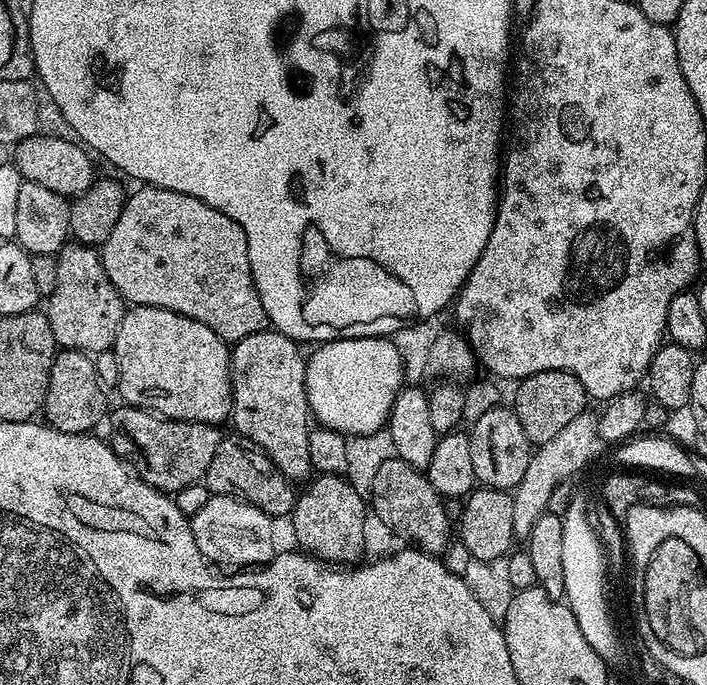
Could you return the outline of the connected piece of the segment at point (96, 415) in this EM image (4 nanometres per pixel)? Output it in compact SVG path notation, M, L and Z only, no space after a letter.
M67 350L57 351L54 358L54 366L50 366L50 382L46 390L42 416L51 427L57 428L60 432L69 432L69 434L88 434L93 431L92 428L100 419L105 419L109 411L108 404L109 393L98 378L95 359L87 352L70 352Z

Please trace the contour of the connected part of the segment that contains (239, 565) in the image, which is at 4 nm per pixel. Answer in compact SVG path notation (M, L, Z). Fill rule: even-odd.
M209 495L206 506L202 506L198 514L190 517L194 542L198 542L198 550L204 559L213 565L233 564L233 569L236 570L263 566L277 555L270 539L271 520L271 516L242 499L213 495Z

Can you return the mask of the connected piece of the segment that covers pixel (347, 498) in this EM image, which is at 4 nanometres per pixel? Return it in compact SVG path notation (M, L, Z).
M340 474L317 475L309 479L303 488L296 497L291 514L299 547L307 555L332 566L355 565L365 555L362 536L365 497L360 496L350 481Z

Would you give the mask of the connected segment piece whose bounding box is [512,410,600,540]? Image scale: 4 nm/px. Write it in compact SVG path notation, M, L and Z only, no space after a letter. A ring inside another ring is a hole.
M590 410L580 412L554 438L549 442L539 445L532 453L532 458L523 475L522 482L519 483L512 494L514 502L513 525L515 537L520 540L527 539L530 530L538 518L543 516L548 509L550 495L556 486L571 481L572 476L576 475L583 467L587 467L591 461L588 452L597 449L599 443L598 419L599 417Z

